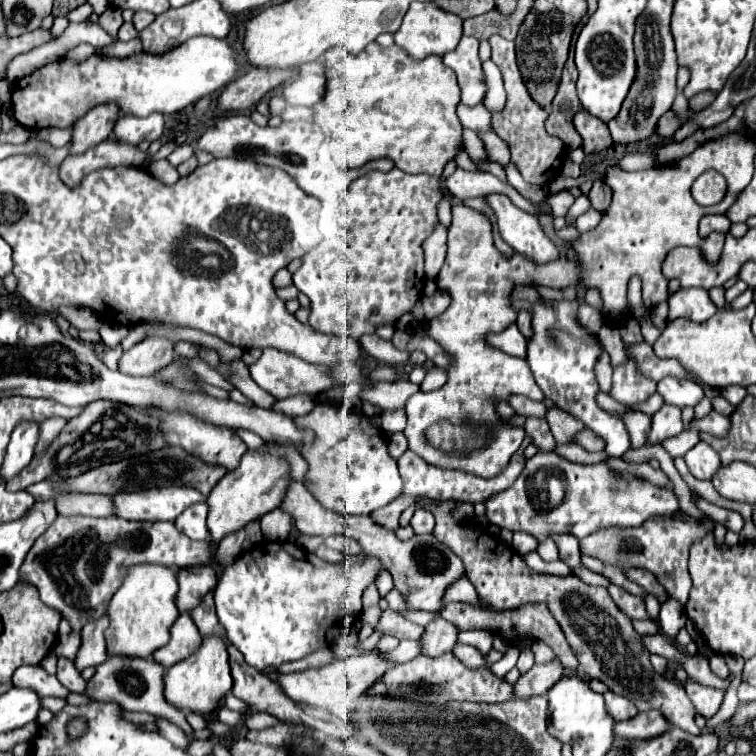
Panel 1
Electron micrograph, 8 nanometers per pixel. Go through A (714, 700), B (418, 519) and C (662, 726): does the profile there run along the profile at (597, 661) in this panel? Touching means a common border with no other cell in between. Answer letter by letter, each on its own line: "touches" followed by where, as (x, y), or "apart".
A: touches (689, 698)
B: touches (433, 517)
C: touches (661, 713)

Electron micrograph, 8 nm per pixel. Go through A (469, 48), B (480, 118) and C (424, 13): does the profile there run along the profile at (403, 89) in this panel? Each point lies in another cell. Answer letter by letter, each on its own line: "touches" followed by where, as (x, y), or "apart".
A: touches (455, 76)
B: touches (458, 115)
C: touches (415, 59)

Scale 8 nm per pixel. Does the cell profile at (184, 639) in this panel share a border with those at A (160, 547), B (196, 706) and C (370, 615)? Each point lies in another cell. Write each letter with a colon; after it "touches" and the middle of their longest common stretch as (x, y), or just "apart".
A: apart
B: touches (187, 657)
C: apart

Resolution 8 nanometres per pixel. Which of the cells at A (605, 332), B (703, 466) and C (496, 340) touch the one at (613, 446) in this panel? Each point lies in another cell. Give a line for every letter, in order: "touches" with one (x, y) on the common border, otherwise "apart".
A: touches (599, 342)
B: apart
C: touches (526, 349)

